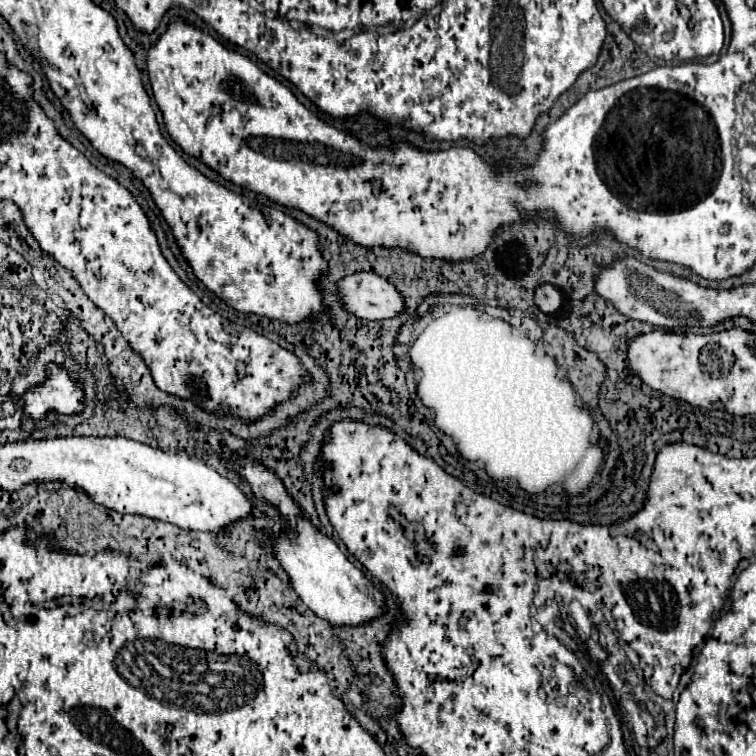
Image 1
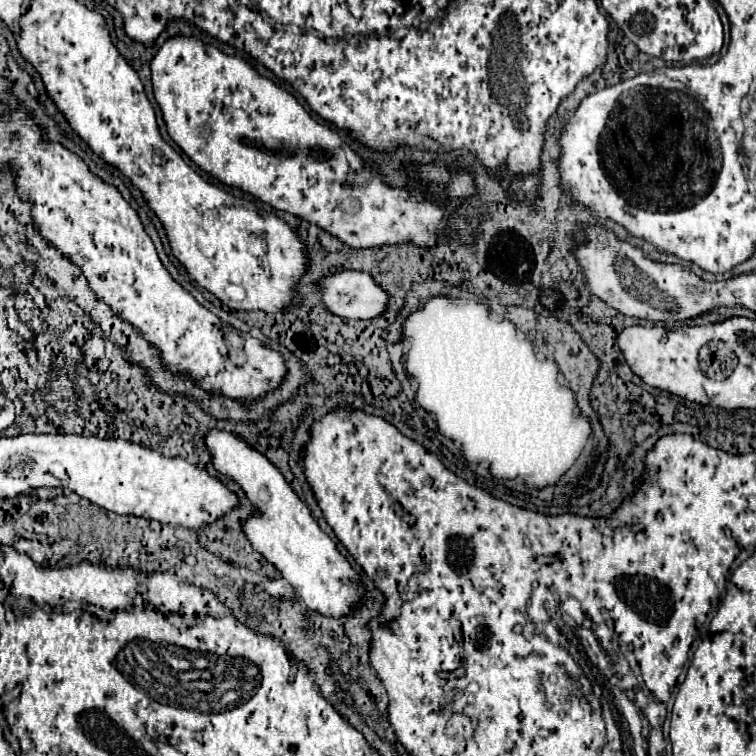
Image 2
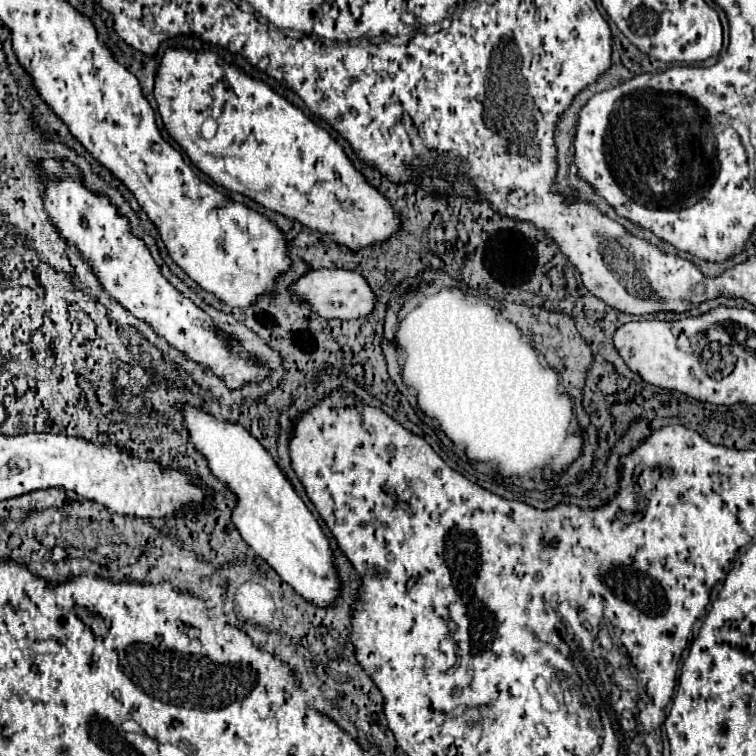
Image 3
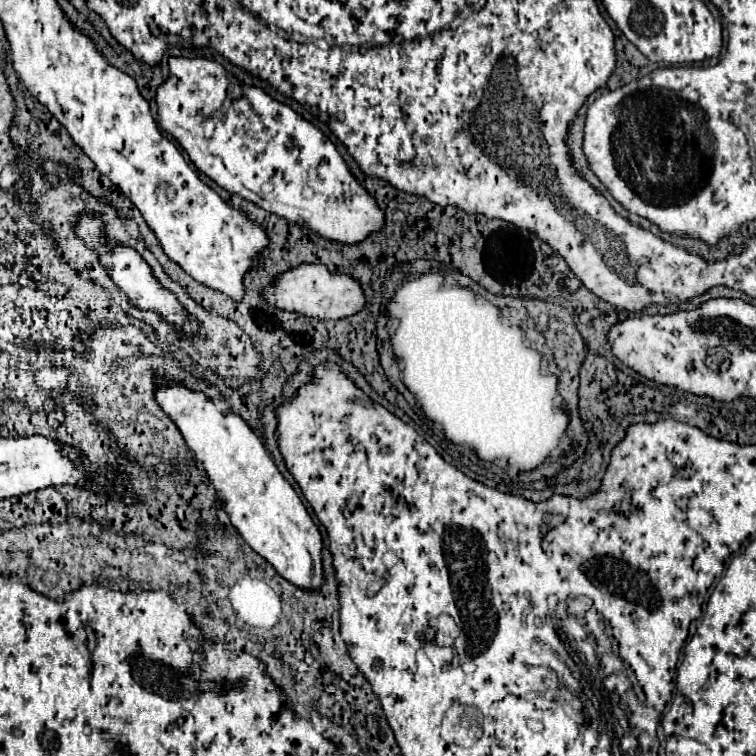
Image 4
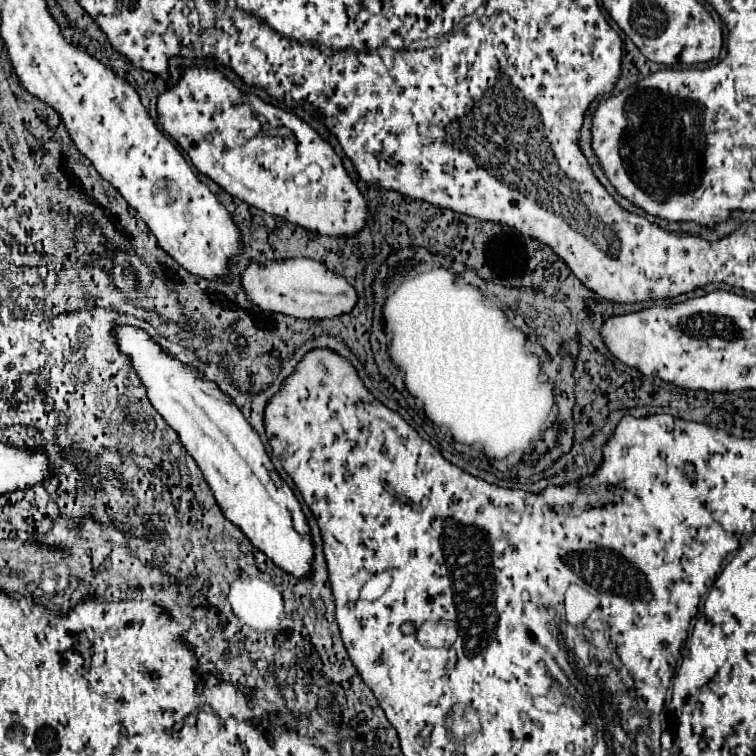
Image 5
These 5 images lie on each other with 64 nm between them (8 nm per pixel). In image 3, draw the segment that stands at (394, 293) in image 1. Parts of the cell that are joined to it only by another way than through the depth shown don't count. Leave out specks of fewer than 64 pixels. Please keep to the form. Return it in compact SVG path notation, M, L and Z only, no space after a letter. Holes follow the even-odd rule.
M308 270L302 274L296 282L290 284L290 292L294 298L310 304L312 312L322 316L322 318L340 318L340 320L350 320L350 318L360 318L368 316L374 310L374 294L364 280L362 274L350 272L350 270Z

